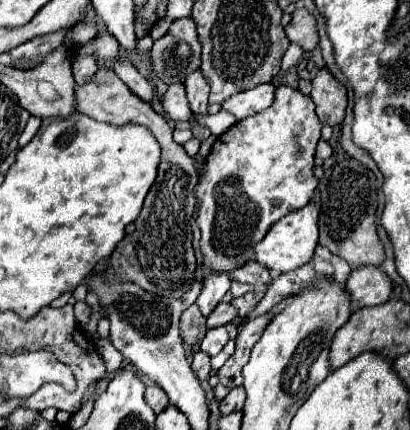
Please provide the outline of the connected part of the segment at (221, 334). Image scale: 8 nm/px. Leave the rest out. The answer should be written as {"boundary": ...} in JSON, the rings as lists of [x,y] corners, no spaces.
{"boundary":[[[209,328],[203,342],[201,342],[201,350],[207,352],[209,356],[215,356],[221,352],[221,348],[225,346],[225,342],[229,340],[229,334],[225,328]]]}

